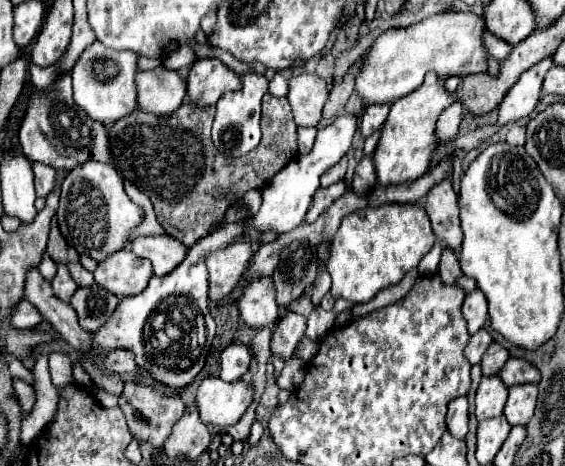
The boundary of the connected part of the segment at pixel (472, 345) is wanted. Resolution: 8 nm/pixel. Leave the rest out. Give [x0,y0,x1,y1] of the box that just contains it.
[465,329,493,365]

